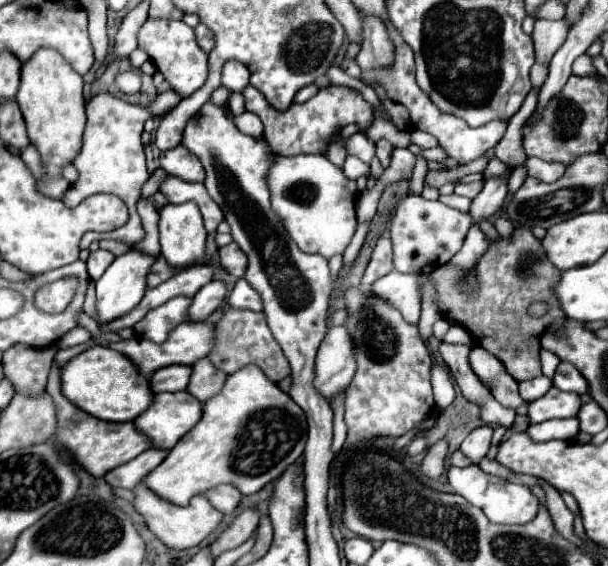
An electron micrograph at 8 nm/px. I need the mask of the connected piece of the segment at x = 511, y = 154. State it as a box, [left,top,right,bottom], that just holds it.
[495,90,539,166]

